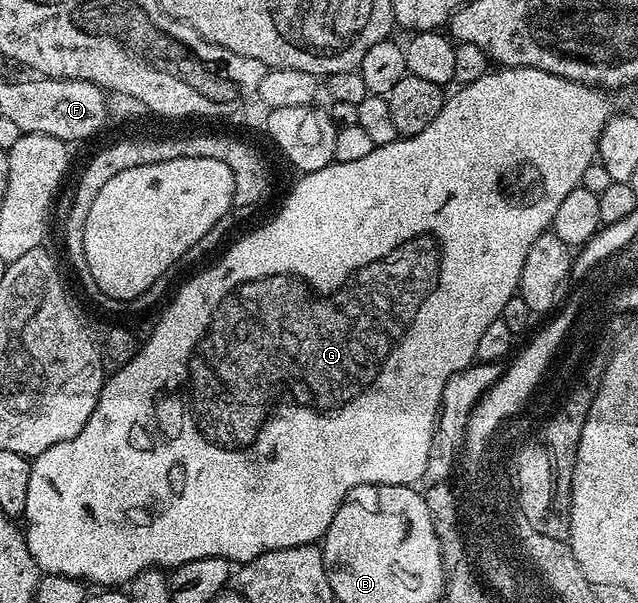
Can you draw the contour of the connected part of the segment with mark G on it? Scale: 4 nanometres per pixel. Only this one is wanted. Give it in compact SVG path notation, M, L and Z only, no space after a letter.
M498 67L498 68L495 68L495 69L494 69L494 70L493 70L493 71L487 71L487 72L486 72L486 74L484 74L484 76L482 76L482 77L481 77L481 78L480 78L480 79L476 79L476 80L475 80L475 81L473 81L473 82L472 82L472 83L468 83L468 84L467 84L467 85L464 85L464 86L461 86L461 87L458 87L458 88L455 88L455 90L456 90L456 91L455 91L455 93L453 93L453 92L451 92L451 93L450 93L450 94L449 94L449 96L447 96L447 99L446 99L446 102L445 102L445 103L444 103L444 107L443 107L443 108L442 108L442 110L441 110L441 111L440 111L440 115L436 115L436 119L432 119L432 123L428 123L428 127L424 127L424 131L420 131L420 132L419 132L419 133L418 133L418 134L417 134L417 135L415 135L415 136L414 136L414 137L399 137L399 138L398 138L398 140L397 140L397 141L393 141L393 142L392 142L392 143L388 143L388 144L387 144L387 145L380 145L380 146L377 146L377 147L375 147L375 149L373 149L373 151L372 151L372 152L371 152L371 153L369 153L369 154L368 154L368 155L364 155L364 159L356 159L356 163L340 163L340 162L339 162L339 161L335 161L335 162L334 162L334 164L332 164L332 165L329 165L329 166L328 166L328 167L324 167L324 168L323 168L323 169L321 169L321 170L320 170L320 171L312 171L312 172L311 172L311 173L303 173L303 174L301 174L301 176L299 176L299 177L298 177L298 178L297 178L297 179L298 179L298 180L299 180L299 181L298 181L298 182L296 182L296 183L295 183L295 185L294 185L294 186L292 186L292 187L291 187L291 189L290 189L290 194L288 194L288 195L287 195L287 197L286 197L286 202L284 202L284 203L283 203L283 205L282 205L282 210L280 210L280 211L279 211L279 213L278 213L278 214L276 214L276 215L275 215L275 217L274 217L274 218L272 218L272 219L271 219L271 221L270 221L270 222L268 222L268 223L267 223L267 225L262 225L262 226L260 226L260 227L259 227L259 229L254 229L254 230L252 230L252 231L251 231L251 233L246 233L246 234L244 234L244 235L243 235L243 237L242 237L242 238L240 238L240 239L239 239L239 241L238 241L238 242L236 242L236 243L235 243L235 245L234 245L234 246L232 246L232 247L231 247L231 249L230 249L230 250L228 250L228 251L227 251L227 253L226 253L226 254L224 254L224 255L223 255L223 257L222 257L222 258L220 258L220 259L219 259L219 261L218 261L218 262L216 262L216 263L215 263L215 265L210 265L210 266L208 266L208 267L207 267L207 269L206 269L206 270L204 270L204 271L203 271L203 273L198 273L198 274L196 274L196 275L195 275L195 277L190 277L190 278L188 278L188 279L187 279L187 281L186 281L186 282L184 282L184 283L183 283L183 285L182 285L182 286L180 286L180 287L179 287L179 289L178 289L178 294L176 294L176 295L175 295L175 297L174 297L174 298L172 298L172 299L171 299L171 301L170 301L170 302L168 302L168 303L167 303L167 305L166 305L166 310L164 310L164 311L163 311L163 313L162 313L162 314L160 314L160 315L159 315L159 317L158 317L158 322L156 322L156 323L155 323L155 325L154 325L154 330L152 330L152 331L151 331L151 333L150 333L150 334L148 334L148 335L147 335L147 337L146 337L146 341L145 341L145 337L144 337L144 340L143 340L143 341L142 341L142 342L141 342L141 344L139 344L139 346L138 346L138 350L137 350L137 351L136 351L136 355L132 355L132 359L128 359L128 363L124 363L124 367L120 367L120 371L116 371L116 372L115 372L115 373L112 373L112 374L109 374L109 376L107 376L107 377L106 377L106 378L105 378L105 381L104 381L104 384L103 384L103 386L102 386L102 390L101 390L101 391L100 391L100 399L99 399L99 400L98 400L98 402L97 402L97 403L96 403L96 407L95 407L95 408L94 408L94 410L93 410L93 411L92 411L92 415L88 415L88 423L84 423L84 427L80 427L80 435L72 435L72 439L64 439L64 443L56 443L56 444L55 444L55 445L53 445L53 446L52 446L52 447L48 447L48 451L44 451L44 452L43 452L43 453L42 453L42 454L40 454L40 456L39 456L39 457L36 457L36 458L33 458L33 460L31 460L31 462L30 462L30 474L29 474L29 475L28 475L28 503L27 503L27 504L26 504L26 512L25 512L25 514L24 514L24 522L25 522L25 521L26 521L26 525L25 525L25 524L24 524L24 532L25 532L25 535L26 535L26 542L27 542L27 543L28 543L28 551L32 551L32 559L36 559L36 563L37 563L37 564L38 564L38 567L39 567L39 570L41 570L41 572L42 572L42 573L43 573L43 574L48 574L48 573L55 573L55 574L56 574L56 575L68 575L68 576L69 576L69 577L74 577L74 578L76 578L76 580L78 580L78 581L80 581L80 582L83 582L83 583L89 583L89 584L90 584L90 585L91 585L91 586L93 586L93 585L92 585L92 584L94 584L94 585L96 585L96 586L94 586L94 587L122 587L122 586L125 586L125 585L126 585L126 584L127 584L127 583L129 583L129 582L130 582L130 581L131 581L131 580L132 580L132 579L133 579L133 577L135 577L135 576L136 576L136 575L140 575L140 571L144 571L144 570L145 570L145 569L157 569L157 568L159 568L159 569L161 569L161 570L163 570L163 571L173 571L173 570L175 570L175 569L177 569L177 568L178 568L178 566L179 566L179 565L183 565L183 564L184 564L184 563L192 563L192 562L193 562L193 561L195 561L195 560L196 560L196 559L204 559L204 558L205 558L205 557L223 557L223 558L224 558L224 559L228 559L228 560L229 560L229 561L231 561L231 562L232 562L232 563L241 563L241 562L244 562L244 561L251 561L251 560L252 560L252 559L256 559L256 555L264 555L264 554L265 554L265 553L267 553L267 552L268 552L268 551L276 551L276 550L277 550L277 549L291 549L291 548L292 548L292 547L296 547L296 546L297 546L297 545L312 545L312 544L315 544L315 543L318 543L318 542L321 542L321 539L322 539L322 537L323 537L323 535L324 535L324 534L325 534L325 533L326 533L326 532L327 532L327 531L328 531L328 527L329 527L329 526L330 526L330 524L331 524L331 523L332 523L332 515L336 515L336 511L337 511L337 510L338 510L338 508L339 508L339 507L340 507L340 503L341 503L341 502L342 502L342 501L343 501L343 500L344 500L344 499L345 499L345 498L346 498L346 496L347 496L347 495L348 495L348 491L352 491L352 490L353 490L353 489L354 489L354 488L355 488L355 487L357 487L357 486L358 486L358 485L409 485L409 486L413 486L413 485L414 485L414 484L415 484L415 483L418 483L418 482L414 482L414 481L419 481L419 482L421 482L421 481L422 481L422 480L423 480L423 478L425 478L425 475L426 475L426 468L427 468L427 467L428 467L428 455L429 455L429 454L430 454L430 448L431 448L431 447L432 447L432 435L433 435L433 434L434 434L434 425L435 425L435 424L436 424L436 423L437 423L437 421L438 421L438 408L440 408L440 407L441 407L441 405L442 405L442 392L443 392L443 391L444 391L444 383L445 383L445 382L446 382L446 381L447 381L447 380L448 380L448 379L449 379L449 377L451 377L451 376L452 376L452 375L456 375L456 371L460 371L460 370L461 370L461 369L466 369L466 368L467 368L467 367L468 367L468 366L470 366L470 365L473 365L473 364L474 364L474 362L475 362L475 360L476 360L476 346L478 346L478 344L480 344L480 335L484 335L484 330L485 330L485 329L487 329L487 328L488 328L488 323L492 323L492 322L493 322L493 321L497 321L497 320L499 320L499 318L501 318L501 315L502 315L502 312L503 312L503 311L504 311L504 303L508 303L508 299L512 299L512 298L513 298L513 297L515 297L515 295L516 295L516 294L517 294L517 293L518 293L518 284L519 284L519 283L520 283L520 275L521 275L521 274L522 274L522 272L523 272L523 271L524 271L524 259L528 259L528 250L529 250L529 248L531 248L531 247L532 247L532 243L534 243L534 242L535 242L535 241L536 241L536 239L538 239L538 238L539 238L539 237L540 237L540 235L541 235L541 234L542 234L542 233L544 233L544 232L547 232L547 230L549 230L549 229L550 229L550 228L551 228L551 226L553 226L553 223L554 223L554 216L555 216L555 215L556 215L556 210L557 210L557 208L559 208L559 207L560 207L560 203L562 203L562 202L563 202L563 201L564 201L564 198L565 198L565 196L567 196L567 195L568 195L568 191L572 191L572 190L573 190L573 189L577 189L577 188L579 188L579 186L581 186L581 183L582 183L582 176L583 176L583 175L584 175L584 170L586 170L586 169L587 169L587 168L588 168L588 167L589 167L589 165L591 165L591 163L592 163L592 162L594 162L594 161L595 161L595 160L596 160L596 158L597 158L597 156L598 156L598 140L599 140L599 139L600 139L600 135L601 135L601 134L602 134L602 128L603 128L603 127L604 127L604 126L605 126L605 125L606 125L606 122L607 122L607 120L608 120L608 112L607 112L607 113L606 113L606 101L605 101L605 99L604 99L604 98L602 98L602 97L605 97L605 96L604 96L604 93L603 93L603 90L601 90L601 89L599 89L599 88L597 88L597 87L595 87L595 86L592 86L592 85L581 85L581 84L580 84L580 83L576 83L576 82L575 82L575 81L569 81L569 80L568 80L568 79L564 79L564 78L563 78L563 77L561 77L561 76L560 76L560 75L552 75L552 74L551 74L551 73L549 73L549 72L548 72L548 71L540 71L540 70L539 70L539 69L516 69L516 68L513 68L513 67Z

